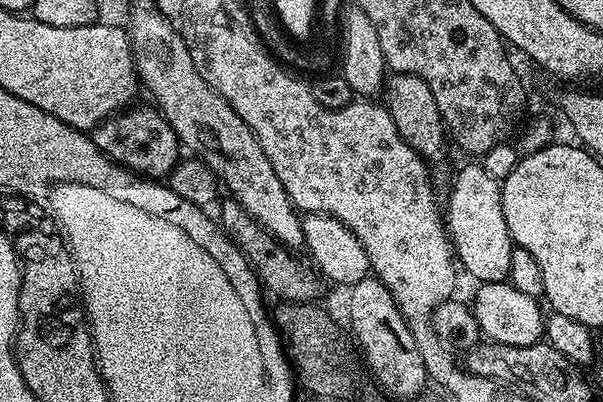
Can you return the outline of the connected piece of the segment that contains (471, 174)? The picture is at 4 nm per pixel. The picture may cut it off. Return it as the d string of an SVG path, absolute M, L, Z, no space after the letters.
M479 163L463 166L453 181L453 190L449 193L449 213L447 209L447 232L460 268L464 272L466 269L474 277L474 282L504 281L508 278L511 251L515 246L513 236L509 234L507 219L503 219L501 182L491 179L491 175L487 175L487 171L483 171Z

